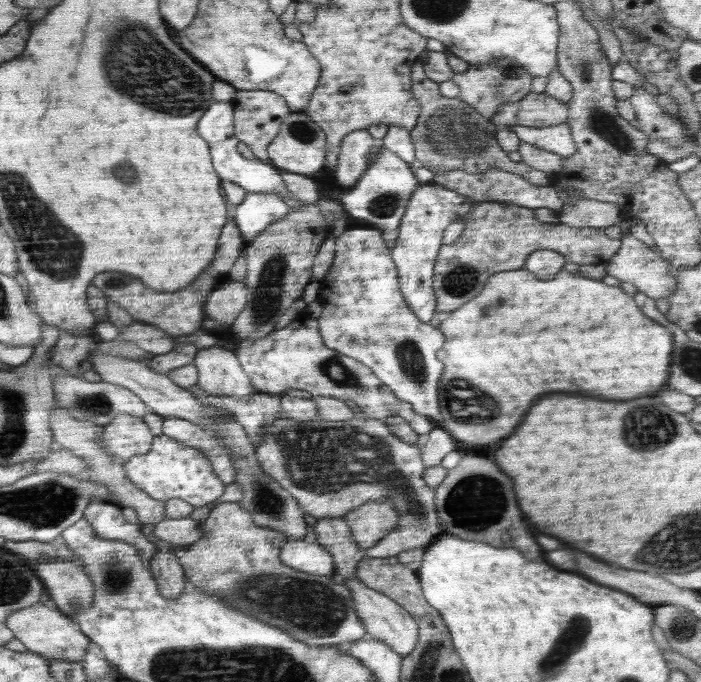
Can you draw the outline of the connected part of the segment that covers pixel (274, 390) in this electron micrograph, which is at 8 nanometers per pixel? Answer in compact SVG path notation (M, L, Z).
M305 314L294 323L276 329L260 340L240 341L234 352L256 392L280 397L288 388L306 390L312 398L318 395L344 402L353 400L366 418L385 419L391 416L404 418L418 435L424 436L434 427L427 416L414 412L410 403L400 400L365 364L328 348L319 333L317 320Z

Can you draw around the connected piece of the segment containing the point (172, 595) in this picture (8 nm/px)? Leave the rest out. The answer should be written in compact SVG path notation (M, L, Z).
M154 524L140 525L142 525L142 535L158 547L158 552L156 552L156 556L152 558L152 562L150 562L148 567L155 576L158 592L166 600L178 600L182 590L184 590L186 576L184 569L180 566L180 562L172 554L172 546L174 545L154 538L154 534L152 534Z

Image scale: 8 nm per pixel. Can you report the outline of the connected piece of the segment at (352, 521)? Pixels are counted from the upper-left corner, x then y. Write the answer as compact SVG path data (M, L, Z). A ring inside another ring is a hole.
M370 501L349 510L343 516L360 550L371 553L381 539L392 533L399 518L393 508L390 501Z

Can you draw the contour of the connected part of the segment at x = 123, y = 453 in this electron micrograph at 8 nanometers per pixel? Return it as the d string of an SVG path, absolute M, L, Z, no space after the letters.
M123 413L103 425L99 443L109 455L118 457L126 464L133 456L147 453L154 437L141 417Z

